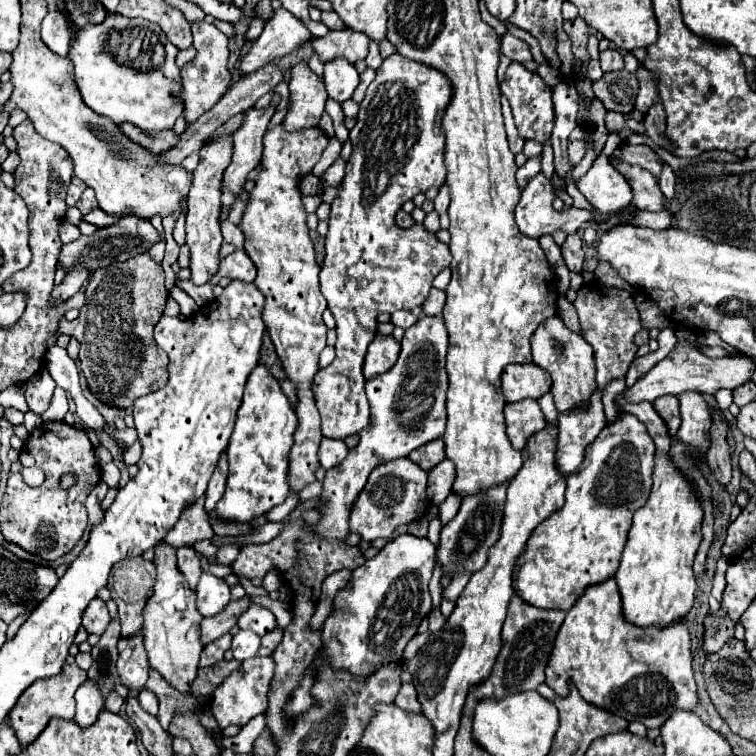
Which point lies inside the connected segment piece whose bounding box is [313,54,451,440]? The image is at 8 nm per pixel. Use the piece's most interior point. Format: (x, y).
(372, 266)

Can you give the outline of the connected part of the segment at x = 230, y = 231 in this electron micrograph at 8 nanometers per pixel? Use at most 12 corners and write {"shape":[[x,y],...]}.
{"shape":[[221,223],[225,242],[243,249],[245,237],[238,226]]}

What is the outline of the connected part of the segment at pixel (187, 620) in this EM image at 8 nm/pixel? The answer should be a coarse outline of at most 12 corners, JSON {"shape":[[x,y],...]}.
{"shape":[[155,546],[143,612],[149,664],[189,694],[203,650],[175,548]]}

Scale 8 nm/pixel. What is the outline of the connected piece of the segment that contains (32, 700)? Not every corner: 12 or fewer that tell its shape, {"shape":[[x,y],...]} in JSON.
{"shape":[[77,664],[37,680],[7,716],[29,746],[51,718],[73,720],[75,690],[87,680]]}

